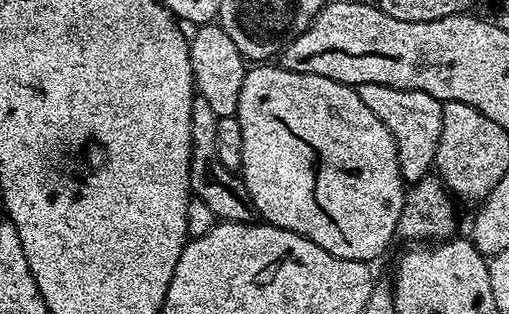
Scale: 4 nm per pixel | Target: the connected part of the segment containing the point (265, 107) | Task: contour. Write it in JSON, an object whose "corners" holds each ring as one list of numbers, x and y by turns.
{"corners":[[256,63,245,72,242,79,242,95,238,95,236,117,240,120,242,127,242,155,238,162,238,173,244,178,244,186,246,191,250,191,250,199,254,203,257,214,267,224,282,227,286,231,294,231,318,243,322,251,330,251,330,255,338,259,372,263,375,257,380,257,387,251,392,236,395,238,398,233,406,182,400,176,400,160,394,143,394,135,390,135,386,123,382,123,382,119,378,119,378,115,374,115,374,111,370,111,370,107,366,107,362,99,358,99,353,86,344,85,341,81,334,79,326,79,326,75,290,71,276,63]]}

